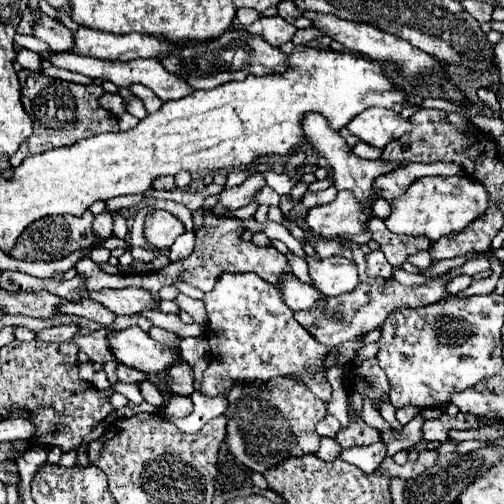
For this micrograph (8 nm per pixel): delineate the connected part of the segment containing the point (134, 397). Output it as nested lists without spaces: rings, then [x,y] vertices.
[[[116,382],[113,385],[113,389],[115,392],[124,395],[129,401],[136,405],[144,402],[140,389],[136,384],[124,384],[121,382]]]

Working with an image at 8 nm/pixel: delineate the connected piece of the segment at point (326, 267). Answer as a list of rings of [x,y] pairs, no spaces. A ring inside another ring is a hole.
[[[304,257],[310,267],[310,277],[314,279],[314,287],[324,295],[342,295],[360,283],[358,267],[354,261],[346,257],[328,257],[314,261],[312,257]]]

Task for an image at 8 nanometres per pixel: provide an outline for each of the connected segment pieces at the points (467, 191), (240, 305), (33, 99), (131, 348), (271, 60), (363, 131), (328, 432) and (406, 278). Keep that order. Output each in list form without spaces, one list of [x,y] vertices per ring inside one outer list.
[[[420,177],[416,179],[404,195],[392,203],[392,213],[384,221],[392,233],[402,235],[426,235],[430,241],[436,241],[450,233],[460,233],[466,225],[486,213],[492,205],[486,187],[468,177]]]
[[[222,273],[212,293],[204,297],[212,361],[204,371],[202,389],[208,397],[226,393],[226,389],[242,379],[268,381],[280,375],[298,375],[306,369],[318,369],[318,361],[326,355],[324,347],[296,319],[282,299],[278,287],[270,285],[256,273]]]
[[[20,69],[18,77],[22,85],[22,105],[34,123],[34,131],[20,145],[20,149],[14,155],[10,155],[12,165],[20,165],[20,161],[28,153],[40,153],[44,149],[72,145],[80,139],[94,137],[96,133],[104,133],[104,131],[118,131],[116,117],[100,109],[98,105],[98,97],[104,93],[102,85],[96,85],[96,83],[76,85],[76,83],[62,81],[62,79],[46,77],[42,73],[32,73],[28,69]]]
[[[138,325],[110,335],[110,347],[116,361],[144,373],[158,373],[176,365],[178,353],[152,341]]]
[[[228,29],[218,39],[174,51],[162,63],[166,69],[172,69],[172,73],[184,77],[186,81],[192,81],[194,89],[212,89],[228,81],[242,81],[250,73],[262,77],[272,73],[284,73],[286,69],[290,69],[286,53],[282,53],[278,47],[272,47],[268,41],[264,41],[262,35],[250,35],[248,31],[240,29]]]
[[[380,107],[366,109],[364,113],[356,115],[346,127],[360,141],[374,147],[386,147],[390,141],[412,131],[412,123],[400,113],[396,113],[394,109]]]
[[[330,413],[320,421],[320,425],[316,425],[316,431],[320,437],[334,437],[338,429],[340,429],[340,421]]]
[[[394,269],[394,279],[400,281],[400,283],[404,283],[404,285],[420,285],[420,283],[424,283],[424,281],[430,281],[430,279],[424,277],[424,275],[408,273],[408,271],[404,271],[404,269]]]

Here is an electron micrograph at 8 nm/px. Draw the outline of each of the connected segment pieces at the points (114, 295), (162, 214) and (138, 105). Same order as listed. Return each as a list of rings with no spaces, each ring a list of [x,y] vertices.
[[[100,289],[100,291],[90,291],[88,297],[104,307],[108,307],[116,315],[134,315],[144,309],[154,309],[156,303],[144,289]]]
[[[152,211],[144,221],[144,239],[154,247],[170,247],[178,235],[184,233],[184,225],[168,211]]]
[[[118,87],[118,94],[124,99],[127,104],[126,110],[137,117],[138,119],[143,119],[148,115],[142,101],[136,96],[132,95],[127,87]]]

